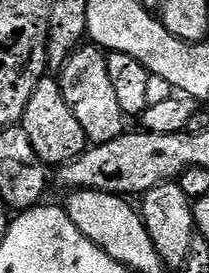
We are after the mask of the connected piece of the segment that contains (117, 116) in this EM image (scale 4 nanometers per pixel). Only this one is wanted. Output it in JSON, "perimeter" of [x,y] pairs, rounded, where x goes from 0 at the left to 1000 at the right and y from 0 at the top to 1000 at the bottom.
{"perimeter":[[[388,168],[325,209],[273,275],[292,341],[330,381],[330,399],[368,425],[388,473],[407,473],[407,502],[435,531],[541,516],[598,491],[617,465],[612,425],[589,418],[579,385],[560,374],[560,352],[522,286],[512,205],[517,190],[488,172]]]}

